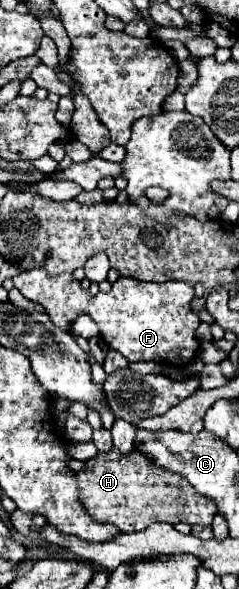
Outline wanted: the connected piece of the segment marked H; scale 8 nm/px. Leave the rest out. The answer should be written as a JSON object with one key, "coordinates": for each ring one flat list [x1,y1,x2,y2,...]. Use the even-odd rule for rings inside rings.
{"coordinates":[[114,446,108,452,98,452,94,458,86,460,84,470,76,472,76,478,80,502,92,520,110,522,122,532,144,530,152,522,186,522,210,526,216,514,216,502,212,498,198,494,184,476,154,466,154,462,138,448,130,450,128,454]]}

